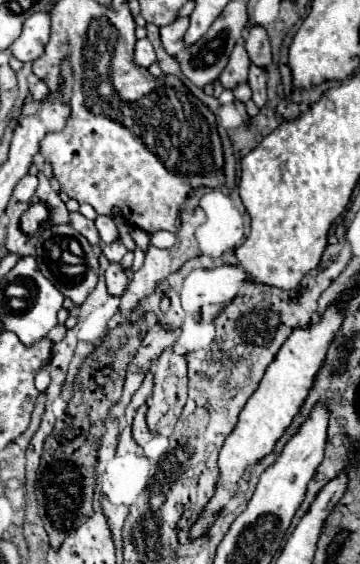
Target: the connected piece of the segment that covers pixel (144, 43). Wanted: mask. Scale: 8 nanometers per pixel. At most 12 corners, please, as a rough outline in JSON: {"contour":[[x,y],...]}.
{"contour":[[147,38],[137,40],[135,62],[149,68],[155,62],[155,50]]}

